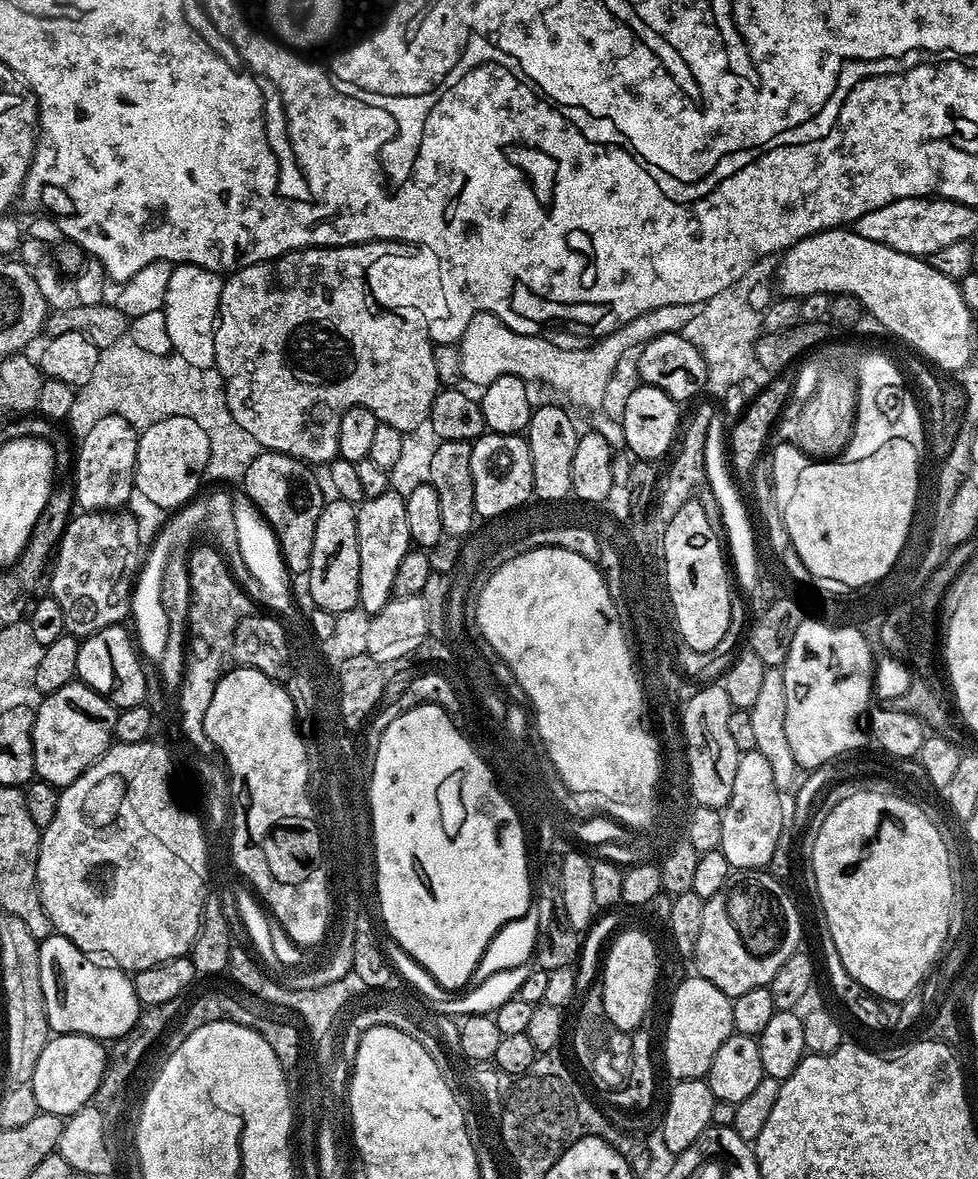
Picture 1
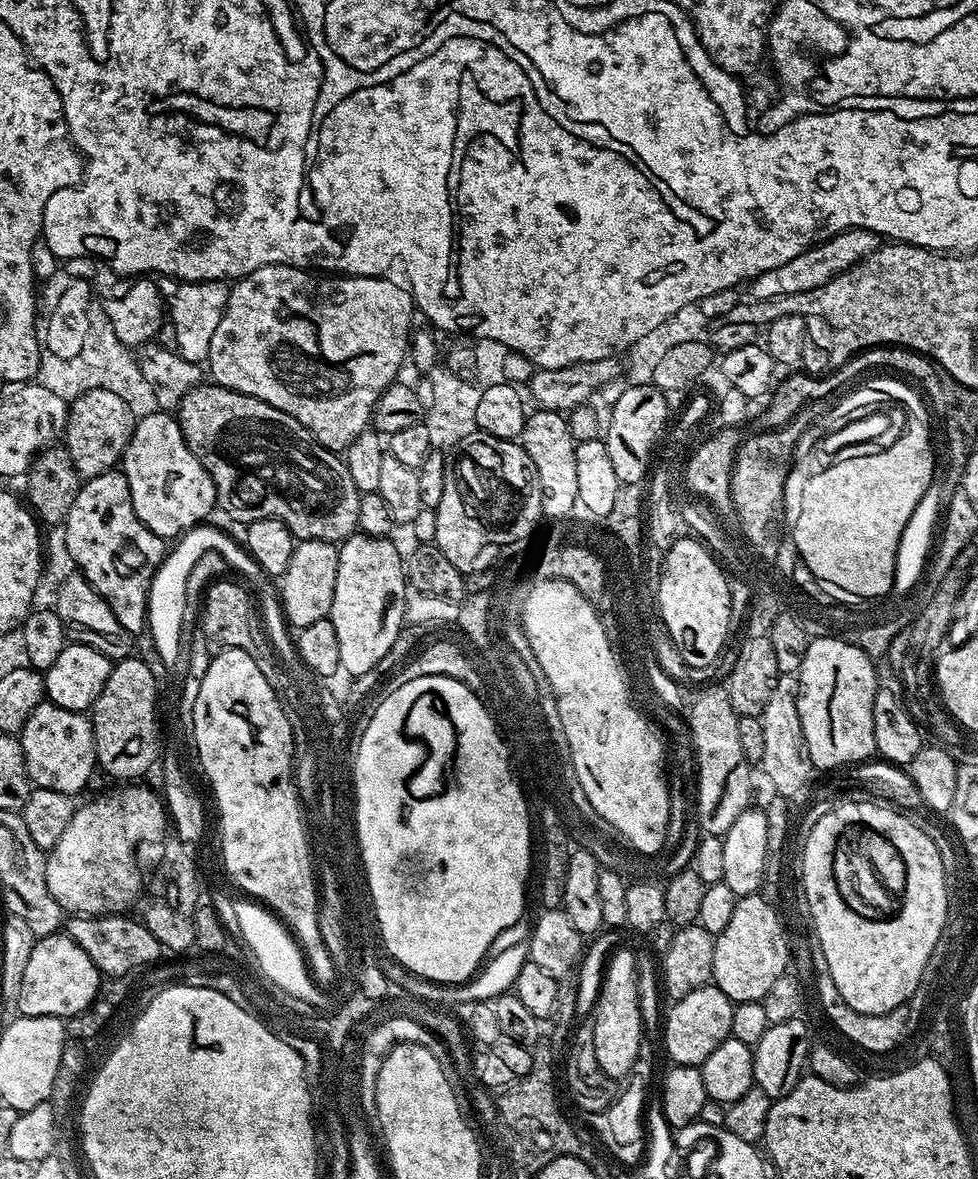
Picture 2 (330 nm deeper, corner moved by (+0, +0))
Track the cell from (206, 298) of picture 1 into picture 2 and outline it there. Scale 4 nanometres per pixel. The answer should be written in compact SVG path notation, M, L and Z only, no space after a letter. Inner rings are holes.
M160 276L158 283L160 293L164 295L167 319L172 322L178 336L175 351L186 358L186 362L200 364L207 361L214 330L218 330L218 322L222 322L226 310L229 285L223 280L177 280L171 276Z

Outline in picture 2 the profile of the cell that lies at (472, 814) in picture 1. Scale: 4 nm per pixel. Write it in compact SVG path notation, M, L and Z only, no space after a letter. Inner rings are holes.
M427 676L426 678L415 678L408 685L400 686L398 690L385 695L379 701L380 704L371 713L372 728L368 728L363 732L365 744L358 746L358 763L356 785L358 785L358 836L362 837L365 842L364 854L366 857L366 870L372 876L372 892L374 894L374 903L380 904L380 921L382 922L382 934L387 936L387 943L384 946L386 952L397 960L401 969L407 970L415 974L417 977L426 981L435 982L438 985L459 986L472 979L476 975L478 969L485 963L488 956L488 948L494 942L494 938L498 938L498 934L502 934L504 924L513 924L515 920L517 924L520 922L516 919L516 912L520 912L520 899L526 895L526 887L530 884L530 878L524 874L524 860L530 855L530 846L526 842L526 822L524 820L524 808L516 808L516 800L508 800L506 792L500 792L500 776L495 773L498 769L498 753L496 751L495 734L492 732L494 725L493 713L489 706L484 703L477 693L472 692L462 682L458 682L449 676Z

